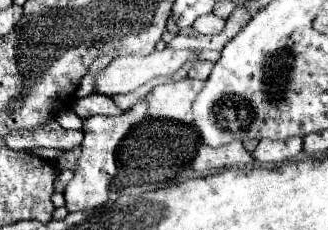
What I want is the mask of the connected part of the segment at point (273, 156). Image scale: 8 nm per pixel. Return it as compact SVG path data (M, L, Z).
M289 138L289 140L259 140L255 152L253 152L253 158L261 164L269 164L269 166L275 166L275 164L283 164L287 160L295 160L299 156L299 152L303 150L303 140L301 138Z

